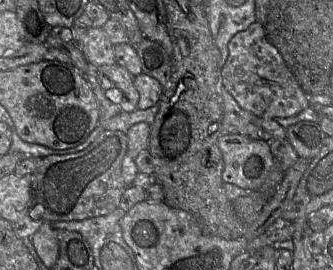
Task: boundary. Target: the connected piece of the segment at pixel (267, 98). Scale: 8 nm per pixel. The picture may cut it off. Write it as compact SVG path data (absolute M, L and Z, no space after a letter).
M258 20L229 41L221 77L224 87L239 106L260 118L291 117L310 106L309 95L301 88L279 51L268 41Z

